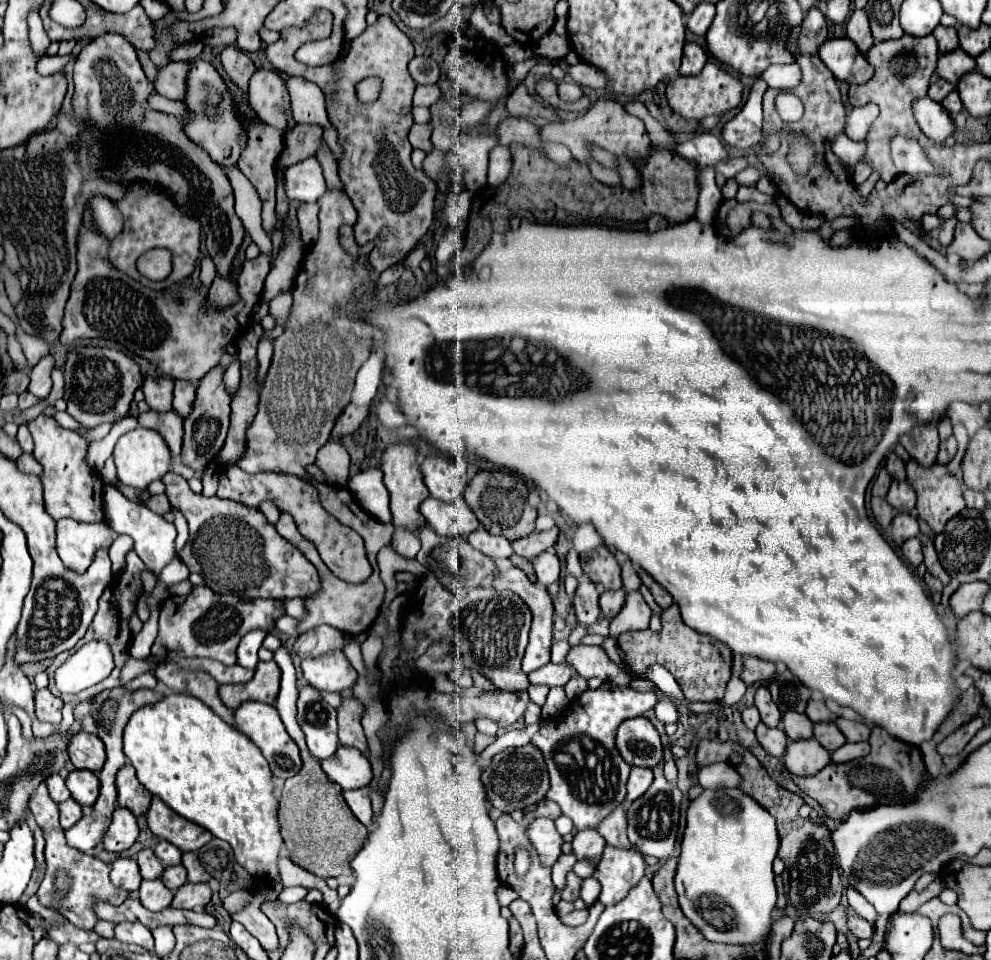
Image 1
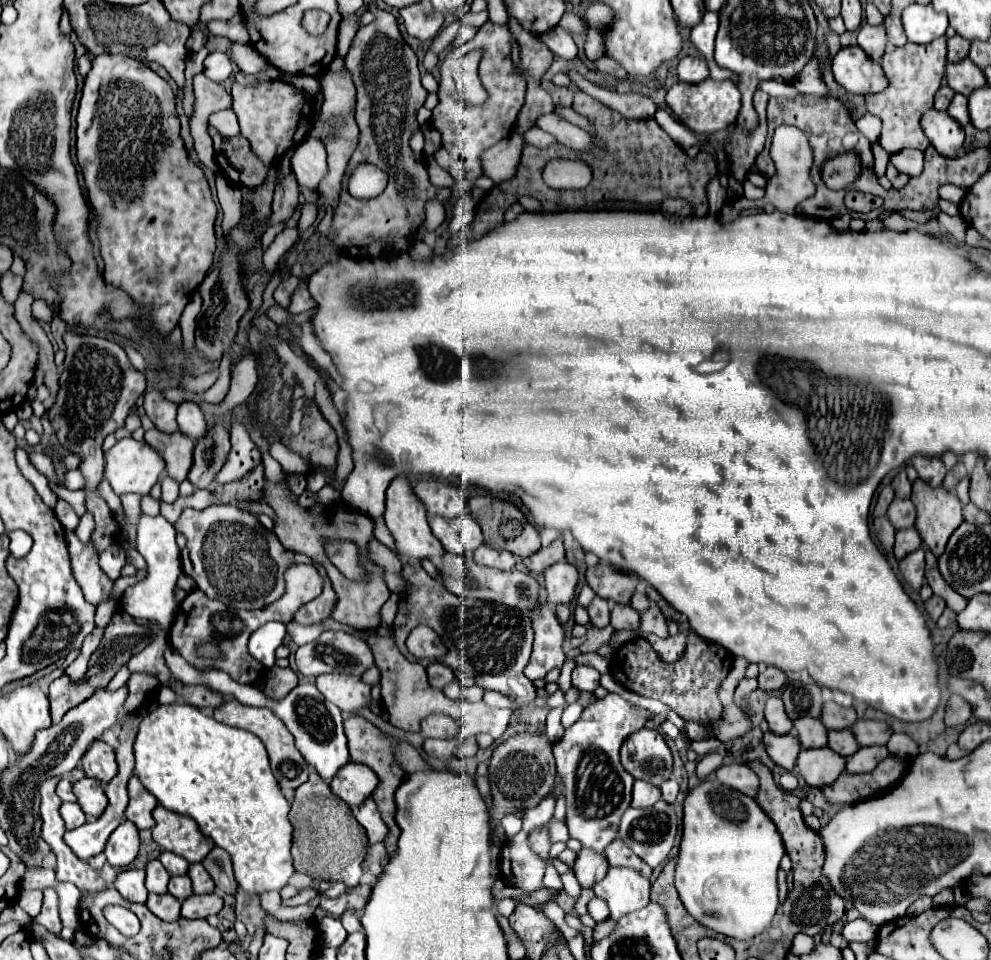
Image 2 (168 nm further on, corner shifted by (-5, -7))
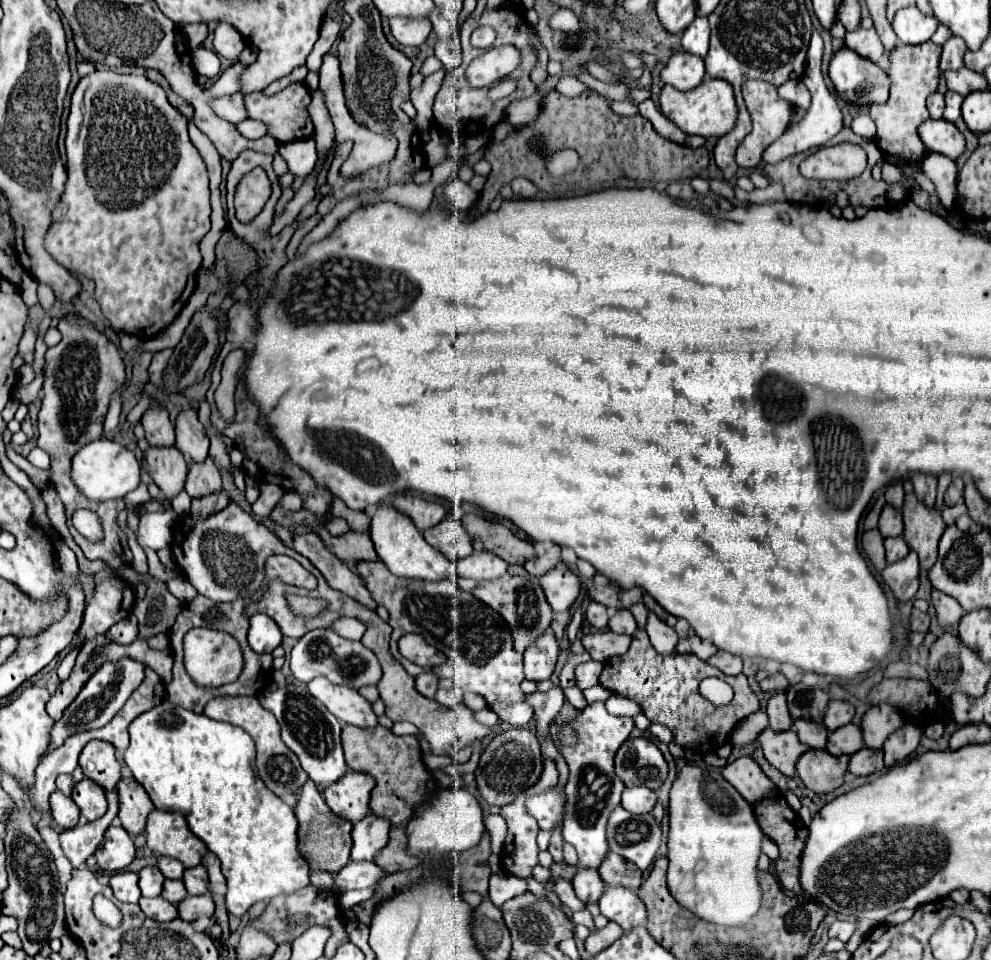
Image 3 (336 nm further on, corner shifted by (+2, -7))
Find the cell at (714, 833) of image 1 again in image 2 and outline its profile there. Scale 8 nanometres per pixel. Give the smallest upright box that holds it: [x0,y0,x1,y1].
[675,779,785,941]

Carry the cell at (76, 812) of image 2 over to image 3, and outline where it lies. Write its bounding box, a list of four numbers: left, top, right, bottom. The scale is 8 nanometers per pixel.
[50,789,80,829]

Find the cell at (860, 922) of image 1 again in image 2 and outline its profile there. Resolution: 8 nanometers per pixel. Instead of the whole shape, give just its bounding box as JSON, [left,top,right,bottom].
[843,919,877,943]

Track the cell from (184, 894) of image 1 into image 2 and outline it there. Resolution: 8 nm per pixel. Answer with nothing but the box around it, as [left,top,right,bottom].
[181,893,223,919]

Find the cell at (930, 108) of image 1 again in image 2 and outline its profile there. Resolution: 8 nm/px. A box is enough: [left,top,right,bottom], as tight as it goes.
[921,109,965,157]

